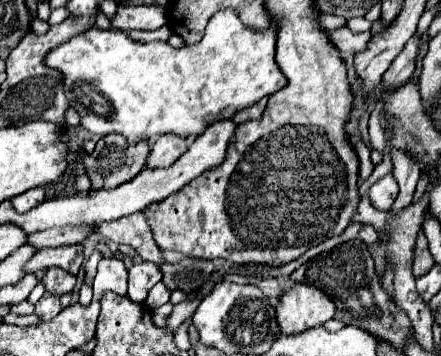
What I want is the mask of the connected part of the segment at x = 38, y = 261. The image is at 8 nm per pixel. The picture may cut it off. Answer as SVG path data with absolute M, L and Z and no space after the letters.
M70 244L70 246L56 246L56 248L44 248L34 254L34 258L26 264L26 272L46 270L50 266L58 266L70 274L78 274L84 256L80 256L84 250L82 244Z

